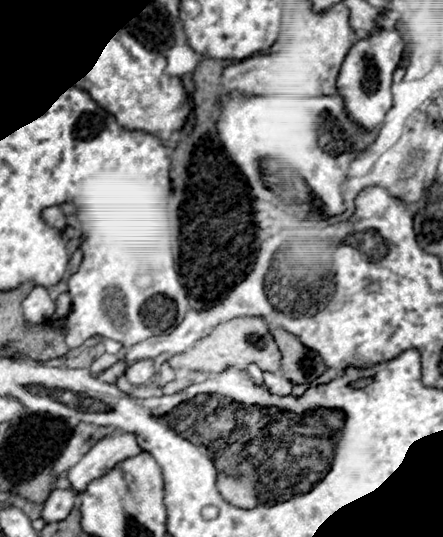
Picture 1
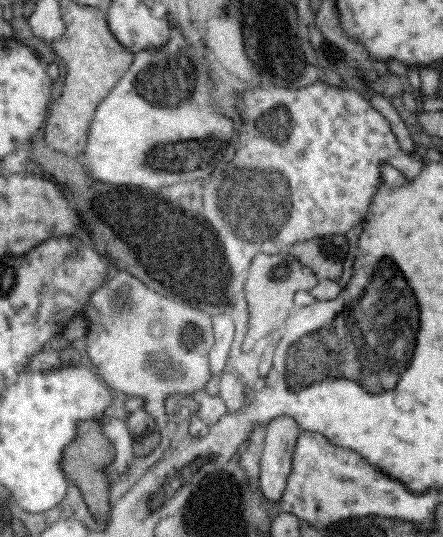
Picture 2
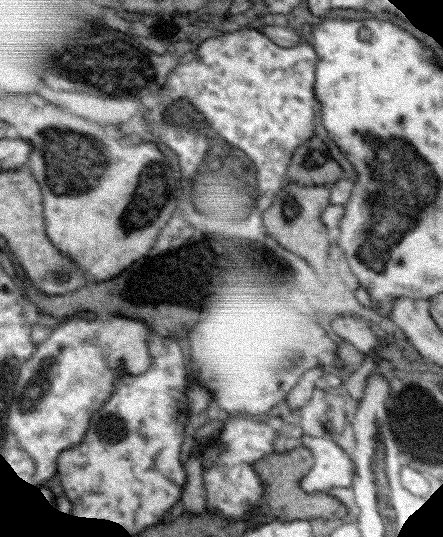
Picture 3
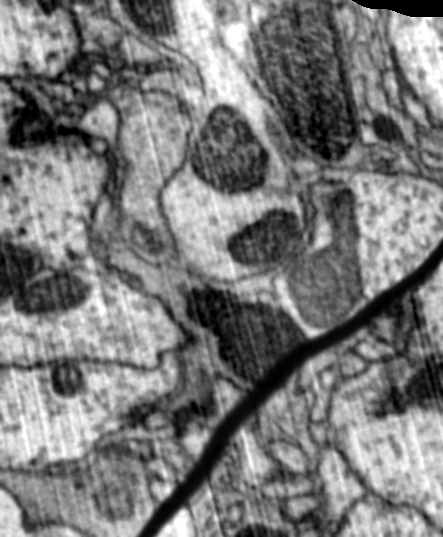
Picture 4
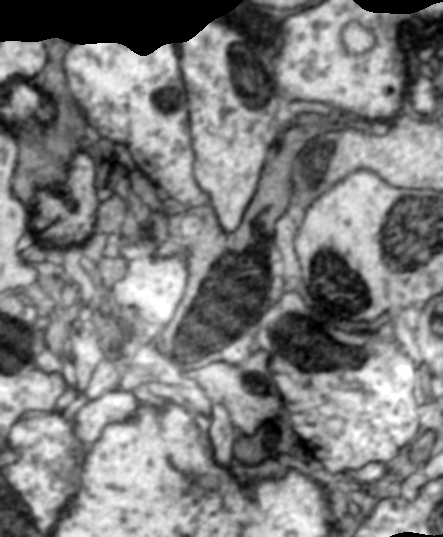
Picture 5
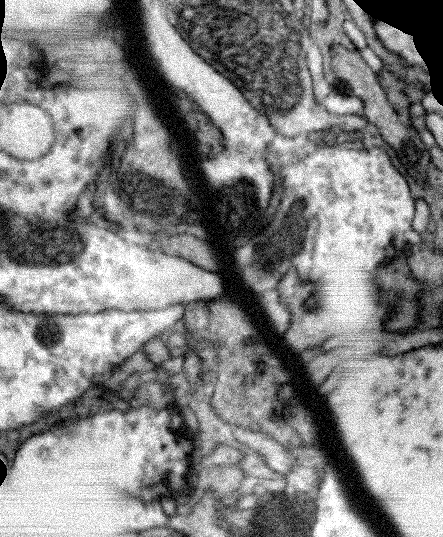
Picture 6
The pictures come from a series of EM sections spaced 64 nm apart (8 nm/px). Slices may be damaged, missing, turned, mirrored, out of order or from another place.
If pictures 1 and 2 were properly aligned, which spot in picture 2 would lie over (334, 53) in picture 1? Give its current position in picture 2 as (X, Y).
(95, 39)

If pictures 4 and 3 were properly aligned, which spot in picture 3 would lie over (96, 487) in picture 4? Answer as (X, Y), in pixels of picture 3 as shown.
(209, 487)

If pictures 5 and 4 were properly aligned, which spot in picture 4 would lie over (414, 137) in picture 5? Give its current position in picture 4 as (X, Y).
(137, 138)

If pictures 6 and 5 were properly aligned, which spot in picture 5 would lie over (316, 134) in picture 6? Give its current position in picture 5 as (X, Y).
(421, 361)

